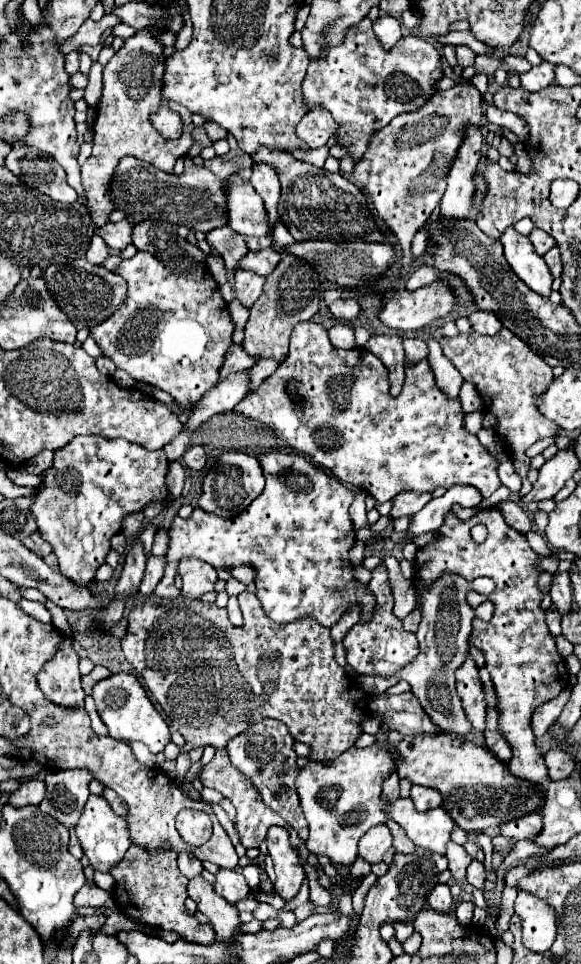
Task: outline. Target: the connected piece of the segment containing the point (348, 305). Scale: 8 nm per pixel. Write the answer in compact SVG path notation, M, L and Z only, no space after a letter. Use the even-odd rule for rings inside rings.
M339 299L339 301L331 303L329 309L337 319L343 319L343 321L353 321L361 313L361 305L357 299Z

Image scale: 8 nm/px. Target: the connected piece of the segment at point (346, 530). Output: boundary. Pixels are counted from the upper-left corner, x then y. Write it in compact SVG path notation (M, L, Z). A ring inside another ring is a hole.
M267 453L267 455L261 455L261 457L259 457L259 463L261 463L261 467L263 467L267 485L265 485L263 493L249 505L249 509L245 509L245 513L237 515L235 519L223 519L223 517L213 515L213 513L205 513L201 507L195 507L195 511L193 511L193 515L191 515L189 519L181 519L179 515L173 519L171 529L169 529L169 551L167 551L165 577L157 583L155 595L157 595L159 599L167 599L167 601L179 599L181 590L175 587L174 579L175 573L177 573L177 565L179 565L179 561L181 561L183 557L197 557L197 559L201 559L201 561L205 561L205 563L211 563L213 567L235 567L235 565L245 565L245 563L249 563L249 565L253 565L255 571L257 571L257 577L255 577L257 597L259 597L259 601L261 601L261 605L263 605L267 617L269 617L271 621L275 621L275 623L291 623L291 621L295 621L295 619L299 619L299 617L311 615L311 617L317 619L323 627L331 627L331 625L337 621L337 617L341 617L341 613L345 611L345 607L347 607L347 603L349 603L349 599L345 599L345 595L349 595L351 591L353 591L353 599L351 599L351 601L359 601L361 607L363 607L363 611L361 611L361 621L369 621L369 619L371 619L371 611L373 611L373 595L367 593L367 587L365 587L365 585L355 583L353 573L351 573L351 571L353 571L353 565L351 565L351 561L349 561L349 549L351 549L353 543L355 543L355 529L353 529L353 523L351 523L351 517L349 517L349 505L353 503L355 493L353 493L351 489L347 489L341 481L337 481L333 475L327 475L323 469L315 467L311 461L307 461L307 459L301 457L301 455Z

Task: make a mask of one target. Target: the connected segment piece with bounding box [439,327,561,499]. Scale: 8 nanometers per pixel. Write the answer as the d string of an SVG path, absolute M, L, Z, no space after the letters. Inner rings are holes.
M501 327L501 331L493 337L485 337L479 333L459 333L457 337L443 337L439 343L443 347L445 357L449 357L449 361L459 369L463 379L471 381L477 387L483 399L483 411L495 415L495 433L513 457L517 475L523 479L523 487L517 495L519 499L525 497L531 491L531 483L527 481L531 461L526 455L527 449L539 439L553 437L561 431L557 429L557 425L553 425L553 421L541 417L541 411L537 409L541 393L545 393L549 383L553 381L553 369L543 357L531 351L525 341L521 341L515 333L505 327Z

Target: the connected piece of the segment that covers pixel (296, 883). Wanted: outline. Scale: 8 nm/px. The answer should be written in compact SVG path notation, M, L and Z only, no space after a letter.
M273 825L265 841L267 841L269 855L273 859L275 875L277 875L273 887L285 901L289 901L299 893L299 887L305 879L303 867L299 863L299 853L295 847L291 847L289 831L285 827Z

